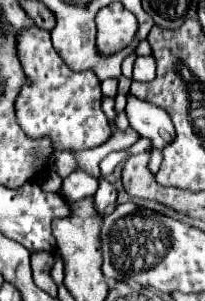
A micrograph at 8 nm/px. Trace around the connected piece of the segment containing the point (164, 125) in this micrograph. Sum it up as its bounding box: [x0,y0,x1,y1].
[125,95,175,149]

